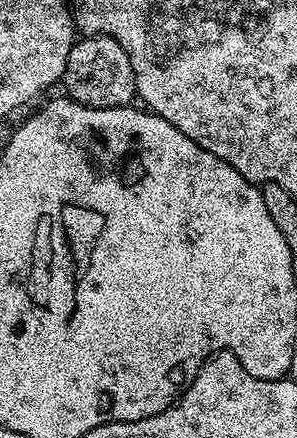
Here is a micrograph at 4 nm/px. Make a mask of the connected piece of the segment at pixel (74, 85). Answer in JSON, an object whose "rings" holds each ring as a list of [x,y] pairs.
{"rings":[[[89,35],[77,38],[70,49],[70,57],[66,57],[66,69],[62,87],[65,87],[67,98],[84,107],[129,106],[137,98],[134,69],[130,65],[130,57],[118,41],[108,35]]]}

